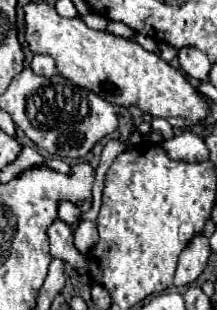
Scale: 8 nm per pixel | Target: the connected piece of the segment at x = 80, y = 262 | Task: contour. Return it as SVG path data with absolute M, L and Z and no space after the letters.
M56 221L50 229L50 253L52 257L58 257L62 261L66 261L74 271L78 271L80 275L88 273L88 265L86 265L86 257L74 247L74 243L70 243L72 239L72 231L66 223Z

